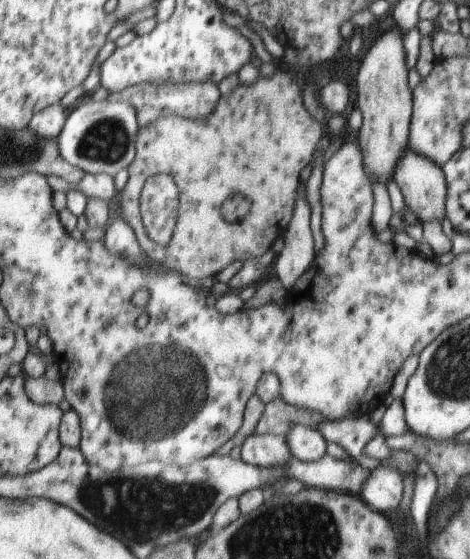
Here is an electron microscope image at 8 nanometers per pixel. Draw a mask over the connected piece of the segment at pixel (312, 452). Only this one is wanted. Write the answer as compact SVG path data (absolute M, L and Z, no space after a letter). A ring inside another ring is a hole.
M294 425L286 433L288 447L292 450L292 455L301 462L318 461L326 455L326 441L324 437L315 429L306 425Z

